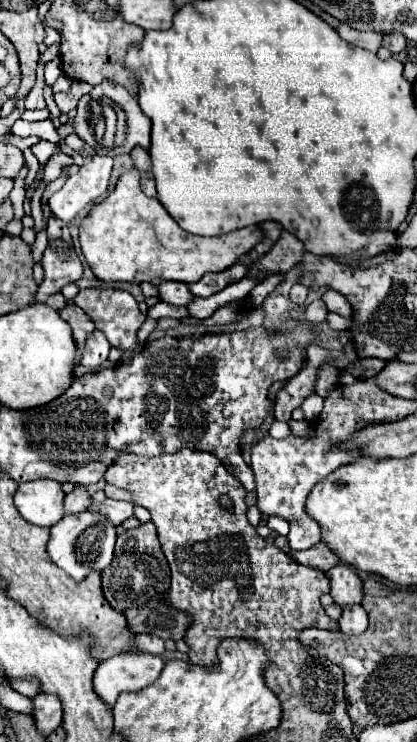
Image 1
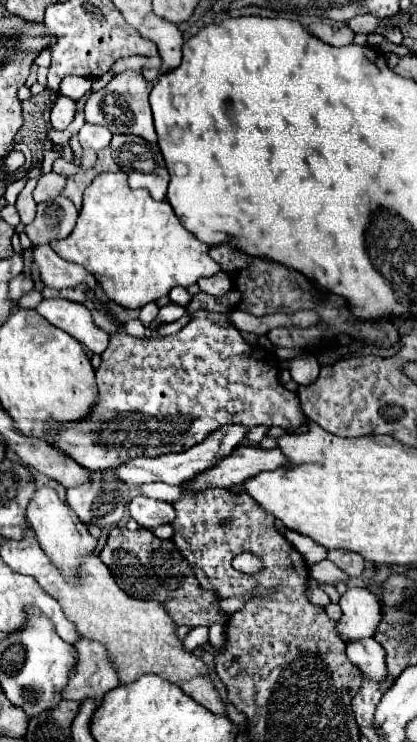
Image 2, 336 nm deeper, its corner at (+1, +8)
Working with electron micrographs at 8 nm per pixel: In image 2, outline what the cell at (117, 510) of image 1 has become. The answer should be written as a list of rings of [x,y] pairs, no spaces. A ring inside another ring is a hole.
[[[136,496],[128,504],[128,512],[130,512],[130,518],[134,518],[144,528],[170,524],[174,520],[174,508],[168,502],[146,498],[146,496]]]

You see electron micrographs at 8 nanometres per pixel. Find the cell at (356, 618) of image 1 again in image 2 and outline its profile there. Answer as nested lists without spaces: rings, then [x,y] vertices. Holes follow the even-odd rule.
[[[364,638],[364,640],[350,640],[346,644],[346,654],[356,664],[362,672],[366,672],[374,680],[384,680],[386,678],[386,662],[384,662],[384,648],[378,646],[376,640]]]

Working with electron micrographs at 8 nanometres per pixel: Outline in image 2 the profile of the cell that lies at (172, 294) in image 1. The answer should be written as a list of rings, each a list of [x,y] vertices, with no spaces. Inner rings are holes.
[[[218,272],[210,278],[200,278],[198,280],[198,286],[204,294],[210,294],[210,296],[224,296],[230,288],[232,288],[232,280],[228,274],[224,272]]]

